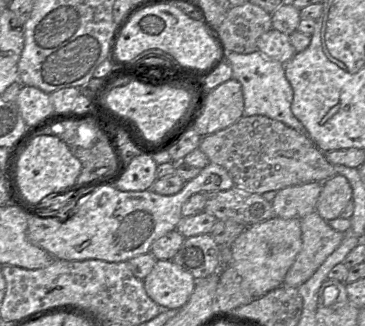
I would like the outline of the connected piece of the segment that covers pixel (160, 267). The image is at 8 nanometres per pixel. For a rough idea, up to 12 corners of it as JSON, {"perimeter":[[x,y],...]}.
{"perimeter":[[157,260],[143,280],[162,309],[179,309],[195,278],[172,260]]}

